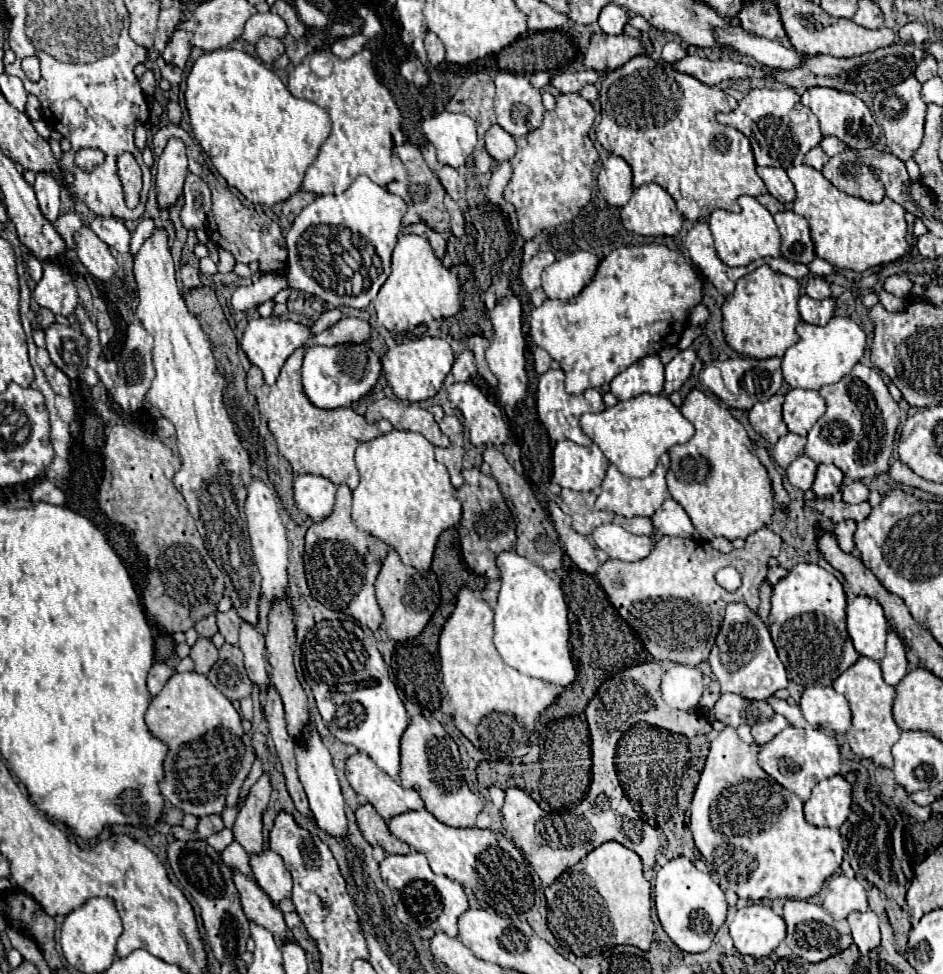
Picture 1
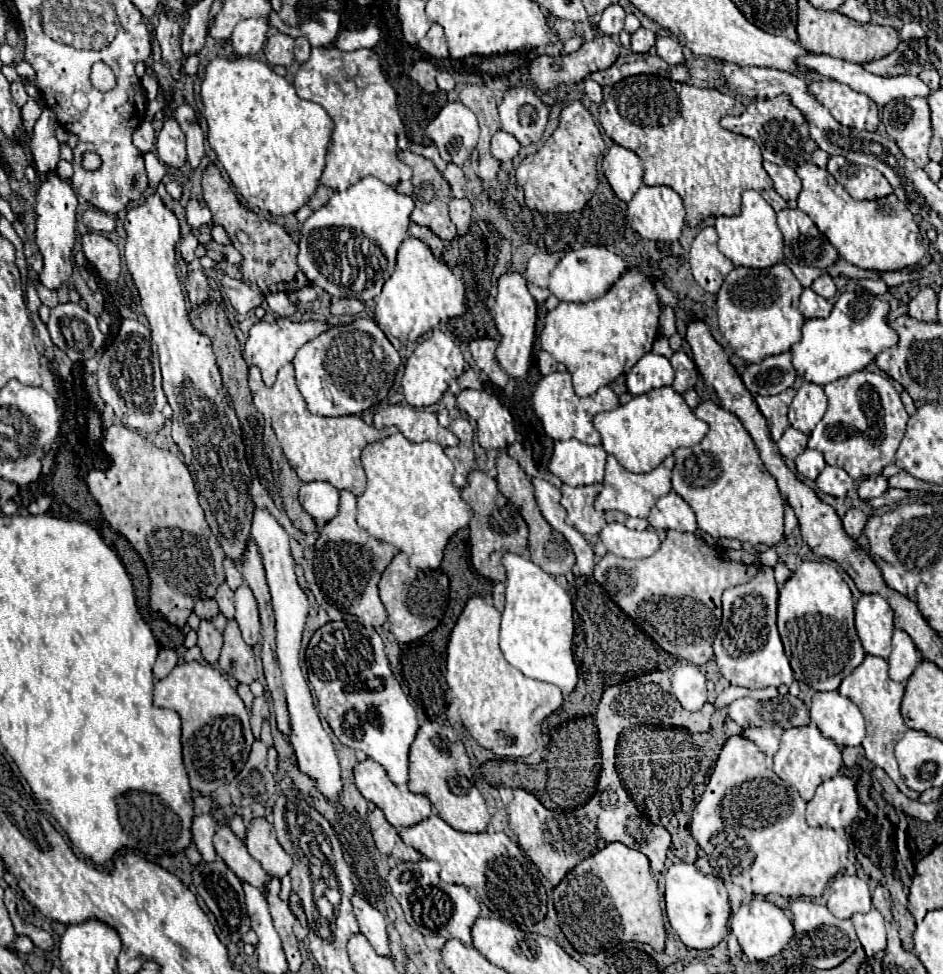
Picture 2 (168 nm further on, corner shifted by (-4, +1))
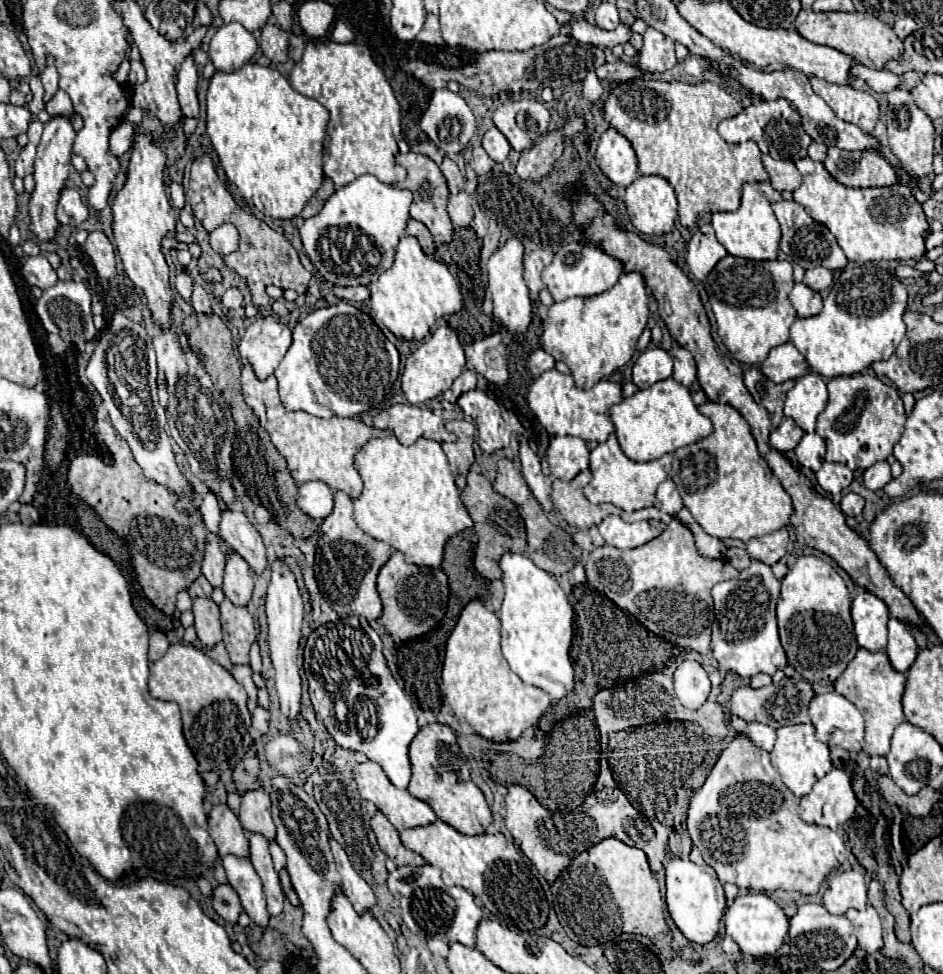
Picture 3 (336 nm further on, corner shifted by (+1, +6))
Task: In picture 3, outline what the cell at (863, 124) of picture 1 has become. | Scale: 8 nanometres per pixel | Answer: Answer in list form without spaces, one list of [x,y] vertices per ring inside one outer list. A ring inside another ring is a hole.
[[[810,78],[810,84],[840,120],[852,122],[866,132],[874,130],[878,120],[878,102],[874,96],[852,88],[850,84],[830,84],[820,78]]]

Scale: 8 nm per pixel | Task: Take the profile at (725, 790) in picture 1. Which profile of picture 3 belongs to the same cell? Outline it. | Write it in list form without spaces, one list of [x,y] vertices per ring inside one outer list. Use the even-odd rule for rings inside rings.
[[[738,734],[726,750],[722,750],[718,762],[714,764],[712,772],[708,774],[704,786],[690,798],[690,808],[688,808],[688,832],[690,832],[690,838],[694,842],[694,846],[698,846],[698,850],[702,852],[702,858],[708,866],[712,866],[718,874],[718,880],[724,884],[724,882],[732,882],[739,888],[740,895],[746,895],[748,889],[758,890],[758,892],[765,892],[771,894],[774,890],[796,890],[796,892],[802,892],[802,894],[818,894],[824,878],[838,866],[838,860],[834,856],[834,848],[830,844],[830,836],[832,836],[832,830],[826,828],[826,826],[816,826],[816,824],[806,824],[800,816],[798,816],[798,804],[800,800],[786,788],[786,784],[780,780],[780,774],[774,770],[774,766],[770,764],[770,754],[766,750],[760,750],[758,746],[752,744],[750,738],[746,738],[744,734]]]

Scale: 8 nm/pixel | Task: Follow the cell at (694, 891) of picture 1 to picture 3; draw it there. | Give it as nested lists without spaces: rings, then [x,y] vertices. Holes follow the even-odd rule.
[[[674,858],[666,864],[666,904],[670,918],[690,942],[708,944],[718,934],[718,924],[726,910],[726,896],[710,866],[698,866],[688,858]]]

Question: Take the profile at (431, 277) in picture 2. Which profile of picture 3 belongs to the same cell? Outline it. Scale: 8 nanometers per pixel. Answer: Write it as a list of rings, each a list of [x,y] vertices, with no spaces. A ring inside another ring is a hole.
[[[402,236],[394,264],[370,284],[370,308],[396,338],[422,340],[438,318],[460,312],[462,294],[459,282],[444,262],[428,258],[414,236]]]

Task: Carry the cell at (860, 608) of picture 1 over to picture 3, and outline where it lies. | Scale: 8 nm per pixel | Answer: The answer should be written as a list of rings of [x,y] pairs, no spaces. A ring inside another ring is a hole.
[[[860,592],[852,600],[852,620],[858,646],[880,652],[886,648],[886,622],[888,608],[872,592]]]

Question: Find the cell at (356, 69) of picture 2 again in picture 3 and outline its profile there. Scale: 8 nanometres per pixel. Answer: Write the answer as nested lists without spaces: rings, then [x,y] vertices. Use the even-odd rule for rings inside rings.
[[[312,40],[306,44],[302,60],[294,64],[290,72],[290,84],[296,92],[318,100],[330,112],[330,122],[326,128],[324,174],[330,176],[336,186],[346,186],[362,174],[374,174],[380,182],[386,184],[396,184],[406,178],[406,170],[394,160],[398,146],[390,128],[391,125],[401,123],[401,108],[382,68],[372,60],[372,54],[366,46],[338,44],[332,40]]]

